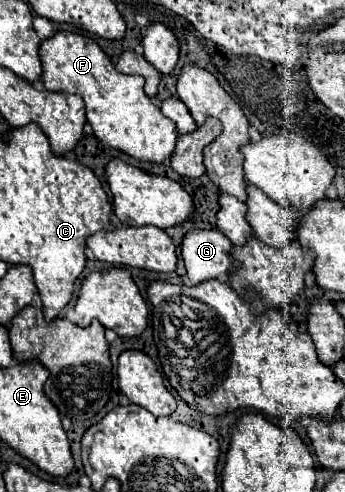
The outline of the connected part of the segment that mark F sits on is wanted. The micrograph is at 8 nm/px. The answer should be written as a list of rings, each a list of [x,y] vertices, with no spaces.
[[[56,30],[50,38],[42,40],[40,60],[44,86],[52,92],[78,94],[86,104],[86,120],[102,144],[118,148],[138,160],[162,162],[172,156],[178,138],[176,126],[162,116],[160,108],[144,94],[144,78],[120,74],[92,38]]]

